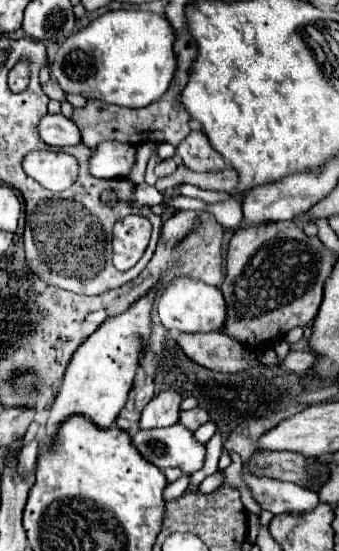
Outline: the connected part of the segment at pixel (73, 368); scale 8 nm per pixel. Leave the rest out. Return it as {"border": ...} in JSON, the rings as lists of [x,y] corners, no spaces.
{"border":[[[149,289],[135,303],[131,303],[123,313],[119,313],[115,317],[107,317],[97,327],[97,331],[87,341],[83,341],[83,345],[75,351],[75,355],[65,371],[61,391],[51,407],[45,443],[51,441],[59,423],[71,413],[83,413],[101,427],[113,425],[115,417],[127,403],[127,395],[133,387],[135,373],[139,369],[141,351],[147,349],[149,339],[151,339],[151,331],[153,331],[151,329],[153,327],[151,307],[153,307],[155,295],[157,295],[157,291]]]}

